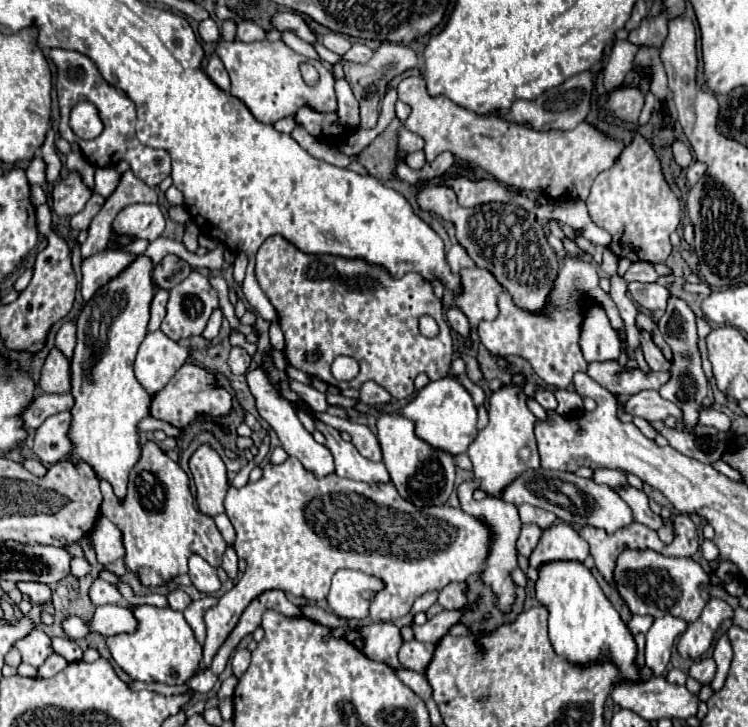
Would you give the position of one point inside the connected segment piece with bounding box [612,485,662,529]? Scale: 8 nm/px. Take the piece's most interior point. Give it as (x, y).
(637, 500)

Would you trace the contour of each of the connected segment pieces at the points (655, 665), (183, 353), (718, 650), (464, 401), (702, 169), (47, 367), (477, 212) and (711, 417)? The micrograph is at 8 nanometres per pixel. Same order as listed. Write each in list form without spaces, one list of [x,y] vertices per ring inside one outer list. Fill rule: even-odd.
[[[664,615],[654,621],[650,631],[646,633],[646,667],[652,675],[662,675],[670,661],[670,651],[680,633],[686,631],[686,621]]]
[[[162,331],[148,333],[134,361],[136,379],[150,395],[154,395],[184,365],[188,355],[190,355],[188,347],[168,339]]]
[[[722,633],[718,639],[716,639],[716,645],[714,645],[714,655],[712,659],[716,661],[716,677],[712,681],[712,689],[714,691],[720,691],[724,681],[726,681],[726,673],[728,673],[728,667],[730,667],[730,659],[732,659],[732,649],[730,649],[730,639],[728,639],[728,633]]]
[[[452,373],[430,381],[424,389],[418,391],[418,395],[400,409],[400,415],[412,419],[416,423],[416,435],[430,443],[436,449],[448,451],[450,455],[466,453],[468,445],[476,439],[476,405],[472,401],[470,391],[454,377]]]
[[[694,161],[694,163],[686,169],[686,179],[688,179],[690,185],[694,185],[694,183],[698,183],[698,179],[700,179],[704,173],[706,173],[706,165],[700,163],[700,161]]]
[[[54,347],[44,363],[40,387],[44,393],[68,393],[70,391],[70,363],[66,357]]]
[[[430,185],[430,189],[420,189],[416,203],[422,211],[434,213],[444,221],[454,223],[458,243],[466,247],[466,253],[470,259],[474,259],[476,267],[488,269],[498,279],[504,291],[512,295],[518,309],[530,311],[534,315],[544,313],[560,265],[552,247],[548,245],[542,225],[534,219],[532,213],[520,205],[510,203],[486,203],[466,209],[458,205],[456,193],[444,185]]]
[[[702,411],[700,413],[700,425],[708,425],[708,427],[714,427],[718,431],[728,431],[730,419],[720,411]]]

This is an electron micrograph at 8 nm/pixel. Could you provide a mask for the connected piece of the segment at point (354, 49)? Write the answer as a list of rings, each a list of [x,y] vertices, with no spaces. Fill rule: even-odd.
[[[354,43],[350,47],[350,51],[344,55],[344,59],[354,61],[354,63],[366,63],[370,59],[370,55],[374,55],[374,51],[362,43]]]

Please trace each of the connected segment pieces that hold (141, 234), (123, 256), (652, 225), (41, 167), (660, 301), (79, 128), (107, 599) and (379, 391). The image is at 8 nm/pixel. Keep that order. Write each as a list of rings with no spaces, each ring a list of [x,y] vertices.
[[[128,205],[116,215],[114,231],[132,239],[154,241],[164,231],[164,215],[158,205]]]
[[[100,251],[98,255],[92,255],[90,259],[82,259],[82,283],[80,291],[84,301],[88,301],[98,287],[108,283],[112,277],[116,277],[120,271],[124,271],[136,255],[124,253],[124,251]]]
[[[640,133],[622,149],[614,167],[594,179],[586,205],[592,221],[610,233],[610,251],[616,257],[632,263],[664,263],[672,253],[670,233],[680,225],[680,203],[664,179],[656,151]]]
[[[34,157],[30,161],[30,167],[26,169],[26,175],[28,175],[30,183],[44,185],[46,183],[46,163],[44,163],[44,159],[42,157]]]
[[[628,283],[628,293],[644,309],[664,309],[666,299],[670,297],[668,289],[658,283]]]
[[[78,103],[72,109],[70,115],[70,127],[72,131],[82,139],[94,139],[102,133],[102,121],[98,117],[98,111],[90,103]]]
[[[96,579],[94,585],[90,587],[90,599],[94,601],[94,605],[106,605],[106,603],[114,605],[114,603],[122,601],[122,595],[116,585],[112,585],[104,579]]]
[[[366,381],[362,387],[360,387],[360,403],[366,403],[366,405],[372,405],[372,407],[378,407],[378,405],[386,405],[392,397],[386,389],[382,389],[378,383],[374,381]]]

